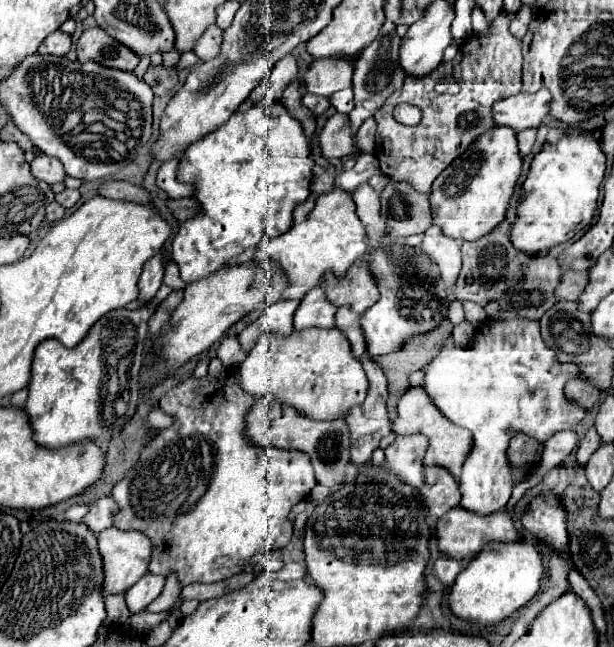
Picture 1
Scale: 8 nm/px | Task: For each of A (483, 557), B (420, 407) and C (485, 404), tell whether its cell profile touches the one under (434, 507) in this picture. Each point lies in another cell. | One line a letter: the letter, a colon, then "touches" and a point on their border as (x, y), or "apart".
A: apart
B: touches (445, 468)
C: touches (460, 491)

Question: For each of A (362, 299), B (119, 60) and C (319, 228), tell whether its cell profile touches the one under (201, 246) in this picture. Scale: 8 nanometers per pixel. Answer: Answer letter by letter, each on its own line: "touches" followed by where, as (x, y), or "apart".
A: apart
B: apart
C: touches (274, 235)

